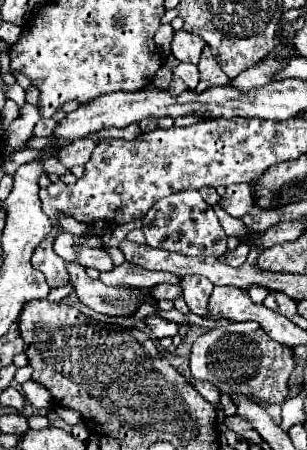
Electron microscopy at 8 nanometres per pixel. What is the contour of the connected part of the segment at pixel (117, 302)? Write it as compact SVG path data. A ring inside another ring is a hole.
M66 263L70 283L74 285L74 293L80 297L82 303L92 307L94 311L110 317L130 317L136 307L140 305L138 297L134 297L124 287L106 287L100 281L86 277L82 265Z

